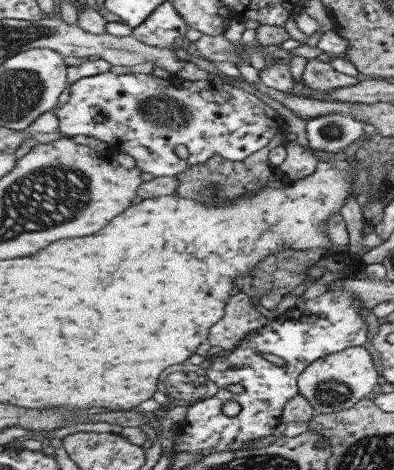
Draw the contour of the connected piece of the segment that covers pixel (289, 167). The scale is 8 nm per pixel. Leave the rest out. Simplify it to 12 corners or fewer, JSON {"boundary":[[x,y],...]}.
{"boundary":[[295,139],[284,144],[288,155],[278,167],[288,182],[311,175],[313,151]]}

